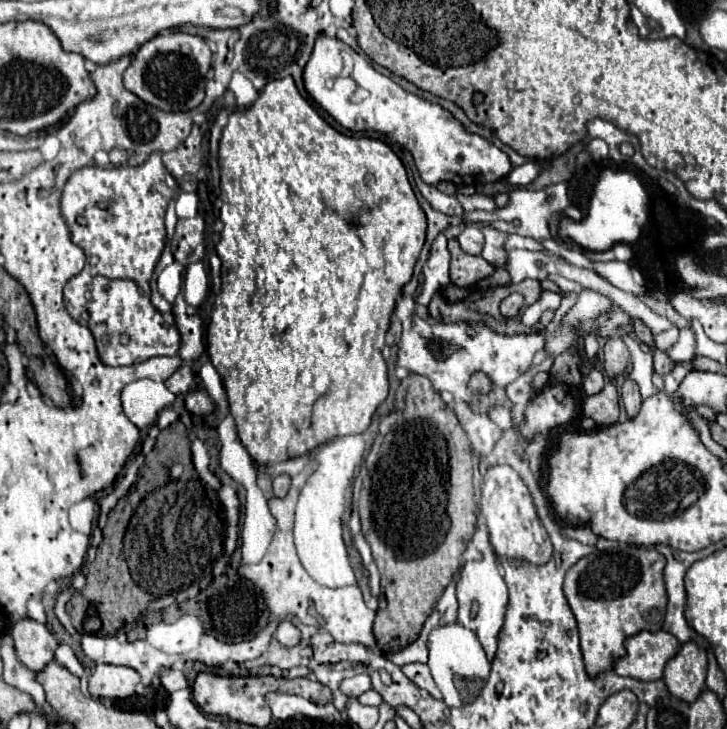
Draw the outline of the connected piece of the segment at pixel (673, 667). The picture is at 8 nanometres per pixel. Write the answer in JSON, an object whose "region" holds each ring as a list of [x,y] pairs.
{"region":[[[689,640],[681,644],[677,656],[671,658],[671,662],[667,662],[663,682],[675,698],[693,702],[705,686],[705,674],[707,654],[703,648],[697,646],[697,642]]]}

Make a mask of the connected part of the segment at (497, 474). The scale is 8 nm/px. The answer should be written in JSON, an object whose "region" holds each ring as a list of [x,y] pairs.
{"region":[[[495,466],[487,470],[487,474],[483,476],[479,508],[489,528],[489,542],[497,556],[507,560],[525,560],[535,566],[541,566],[543,562],[547,562],[547,558],[551,558],[551,540],[539,522],[527,486],[513,468]]]}

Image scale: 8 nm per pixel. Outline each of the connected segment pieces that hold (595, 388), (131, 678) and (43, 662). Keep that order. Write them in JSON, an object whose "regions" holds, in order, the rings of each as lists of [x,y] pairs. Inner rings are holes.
{"regions":[[[[591,370],[591,372],[587,374],[587,378],[583,380],[583,390],[585,390],[585,394],[587,394],[587,396],[593,396],[593,394],[601,392],[601,388],[603,388],[603,376],[601,376],[601,372],[599,372],[599,370]]],[[[97,664],[91,670],[89,692],[91,696],[99,698],[127,698],[135,694],[135,686],[139,684],[139,680],[141,676],[133,668]]],[[[23,618],[13,624],[11,636],[15,642],[17,656],[29,670],[41,672],[47,666],[47,662],[53,660],[57,640],[45,624],[31,618]]]]}

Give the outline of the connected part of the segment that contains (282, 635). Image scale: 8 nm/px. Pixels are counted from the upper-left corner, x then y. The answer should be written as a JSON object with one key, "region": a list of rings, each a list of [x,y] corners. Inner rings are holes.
{"region":[[[281,622],[279,628],[277,628],[277,632],[275,632],[275,638],[277,638],[283,646],[291,648],[291,646],[297,646],[297,644],[299,644],[301,632],[297,630],[295,624],[291,624],[291,622]]]}

